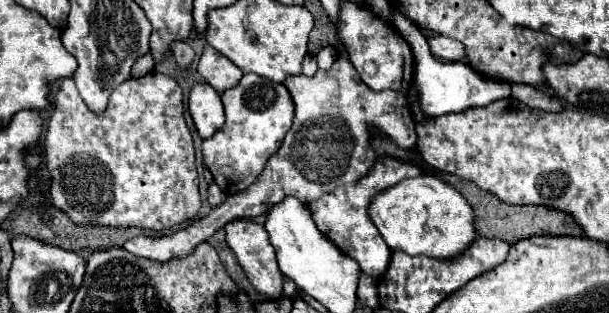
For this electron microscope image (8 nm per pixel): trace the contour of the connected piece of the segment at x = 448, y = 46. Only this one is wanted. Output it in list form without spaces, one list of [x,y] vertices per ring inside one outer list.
[[[437,35],[437,37],[429,39],[429,47],[431,47],[431,53],[439,59],[445,59],[445,61],[463,61],[465,59],[463,43],[459,43],[457,39]]]

